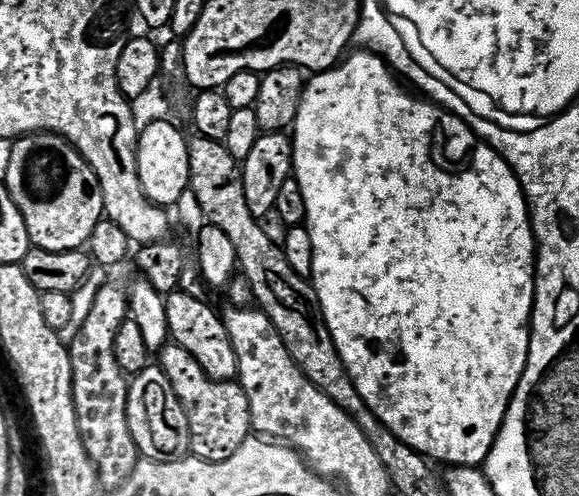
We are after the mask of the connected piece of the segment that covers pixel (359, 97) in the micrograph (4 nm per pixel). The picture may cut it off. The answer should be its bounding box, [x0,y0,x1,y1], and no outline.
[291,53,537,468]

